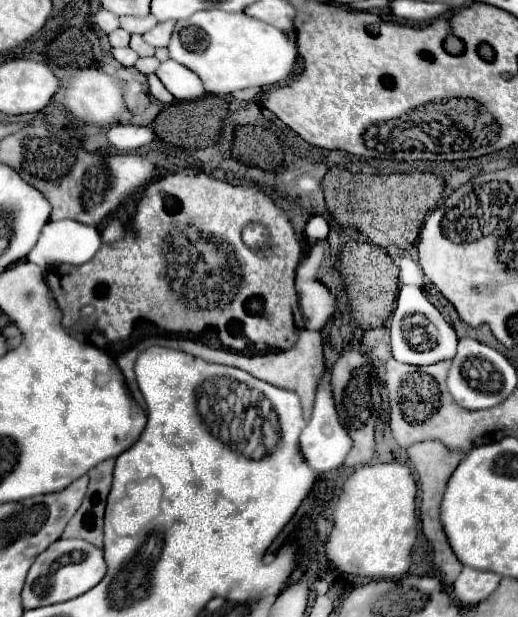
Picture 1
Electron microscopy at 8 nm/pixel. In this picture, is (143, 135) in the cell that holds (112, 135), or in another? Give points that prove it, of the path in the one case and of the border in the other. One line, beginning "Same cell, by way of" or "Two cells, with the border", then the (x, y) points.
Same cell, by way of (127, 138)

